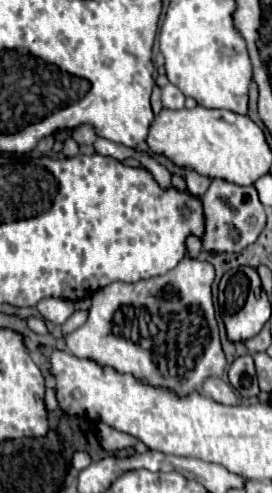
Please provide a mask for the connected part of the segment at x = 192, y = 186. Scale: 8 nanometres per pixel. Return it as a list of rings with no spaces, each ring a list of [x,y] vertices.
[[[192,169],[186,171],[186,185],[188,185],[188,191],[190,193],[204,195],[204,191],[208,189],[208,183],[210,183],[208,177],[204,177],[204,175],[200,175],[200,173],[192,171]]]

